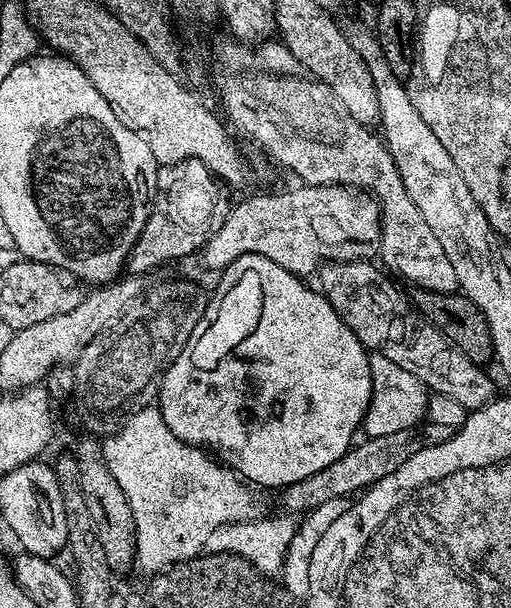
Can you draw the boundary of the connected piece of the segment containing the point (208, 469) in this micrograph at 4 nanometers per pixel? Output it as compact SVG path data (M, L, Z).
M138 411L125 418L124 426L102 442L105 461L125 492L136 524L139 564L167 567L198 557L210 531L257 516L251 488L231 468L215 465L203 448L178 439L160 412Z

